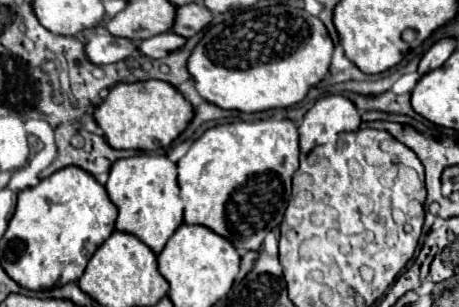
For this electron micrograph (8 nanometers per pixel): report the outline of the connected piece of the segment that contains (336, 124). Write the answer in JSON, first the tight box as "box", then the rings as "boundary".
{"box":[299,95,361,155],"boundary":[[[343,95],[321,97],[303,117],[299,129],[299,149],[307,155],[313,147],[321,143],[323,133],[345,133],[357,131],[361,123],[359,111]]]}

